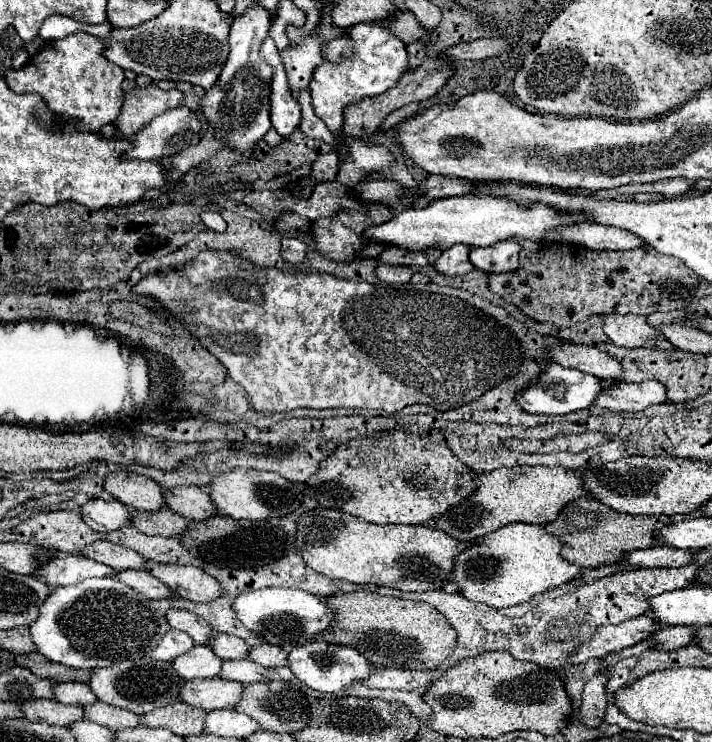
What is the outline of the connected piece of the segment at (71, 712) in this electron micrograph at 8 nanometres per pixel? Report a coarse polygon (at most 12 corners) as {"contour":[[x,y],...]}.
{"contour":[[57,700],[21,704],[31,722],[71,726],[85,720],[79,706]]}

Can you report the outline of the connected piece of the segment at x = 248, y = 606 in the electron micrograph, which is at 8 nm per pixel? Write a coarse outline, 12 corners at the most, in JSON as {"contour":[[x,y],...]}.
{"contour":[[261,588],[233,602],[237,618],[281,648],[325,632],[335,614],[315,594]]}

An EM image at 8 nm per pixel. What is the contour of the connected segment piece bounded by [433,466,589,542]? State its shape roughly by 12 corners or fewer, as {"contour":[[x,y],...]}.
{"contour":[[497,468],[433,524],[471,542],[549,524],[581,496],[569,468]]}

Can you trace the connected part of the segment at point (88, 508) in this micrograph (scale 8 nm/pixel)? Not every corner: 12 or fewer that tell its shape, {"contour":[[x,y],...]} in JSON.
{"contour":[[93,498],[81,506],[83,520],[97,532],[131,522],[119,500]]}

